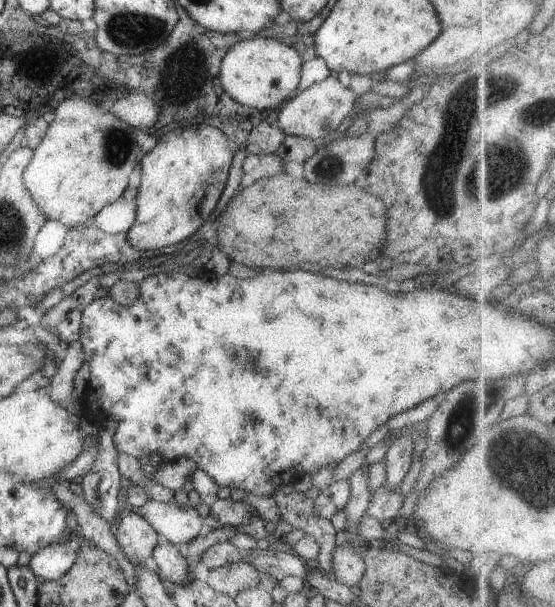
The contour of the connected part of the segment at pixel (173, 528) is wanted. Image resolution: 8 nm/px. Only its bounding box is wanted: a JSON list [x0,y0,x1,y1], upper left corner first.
[131,499,203,546]

